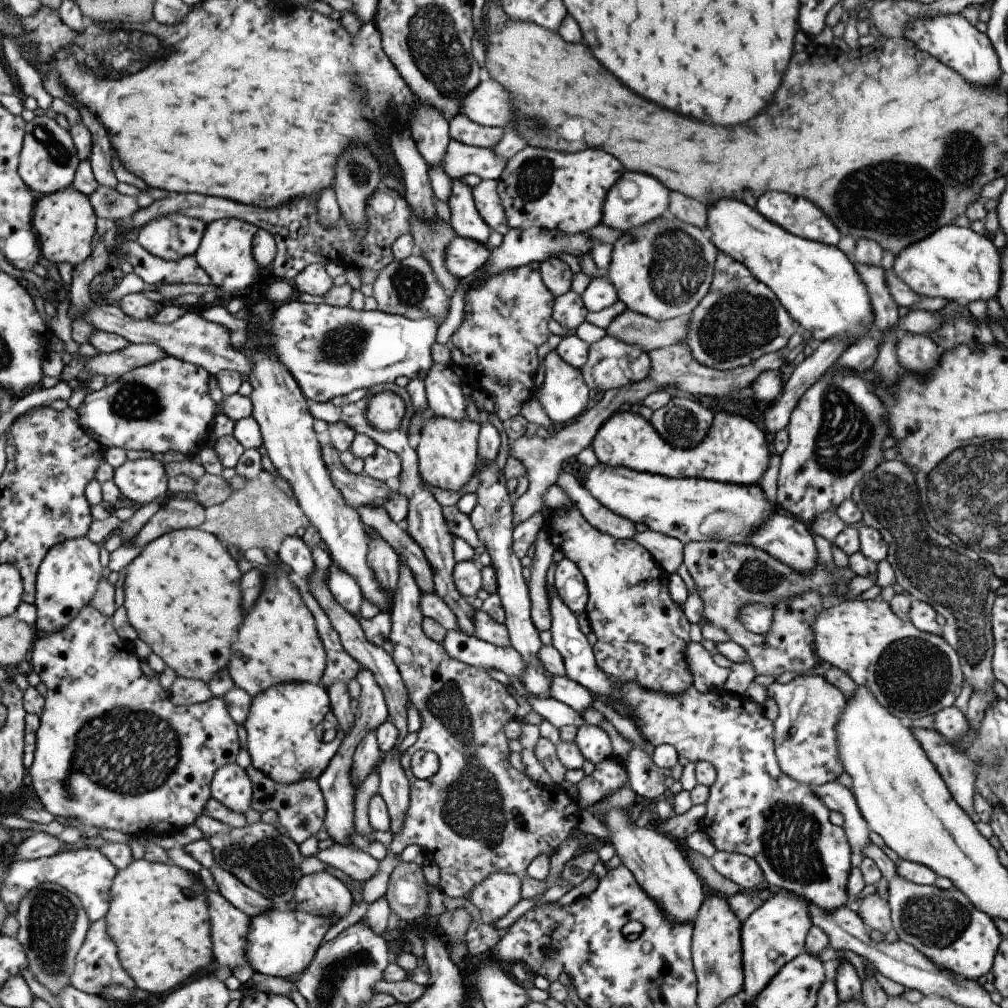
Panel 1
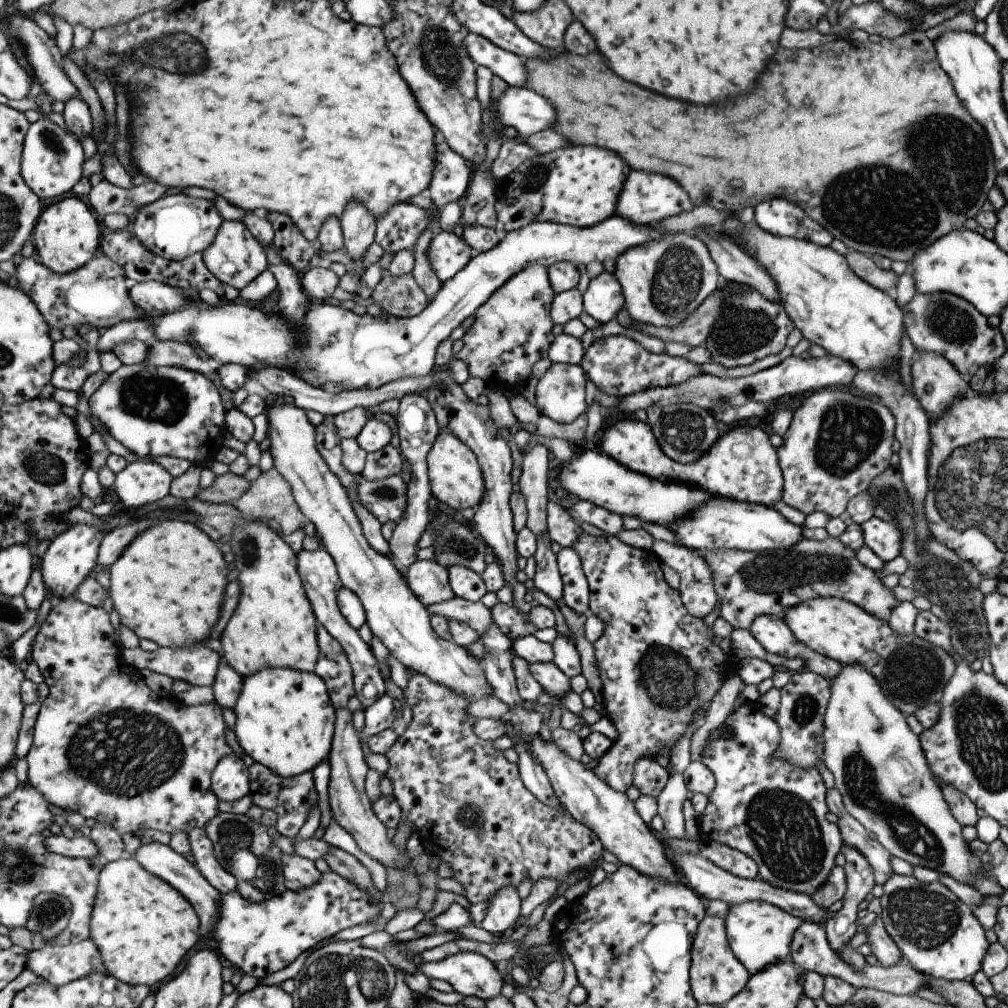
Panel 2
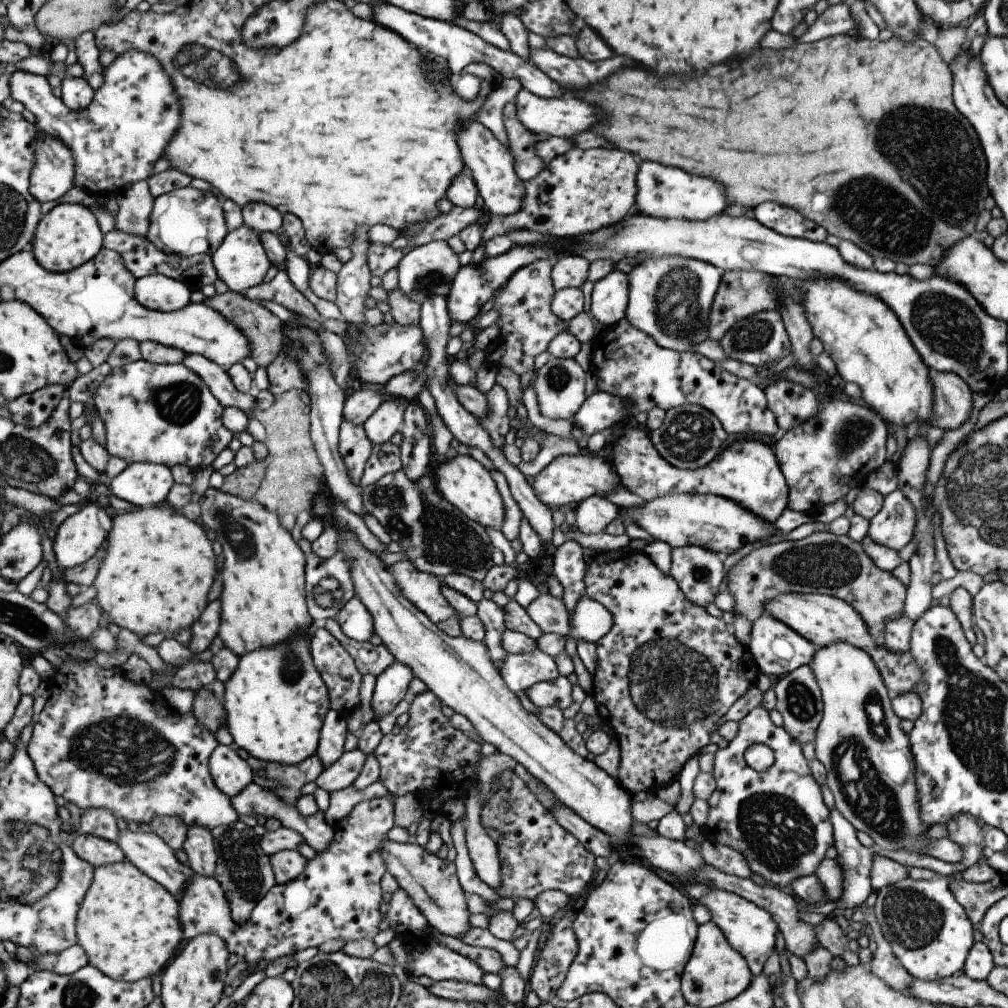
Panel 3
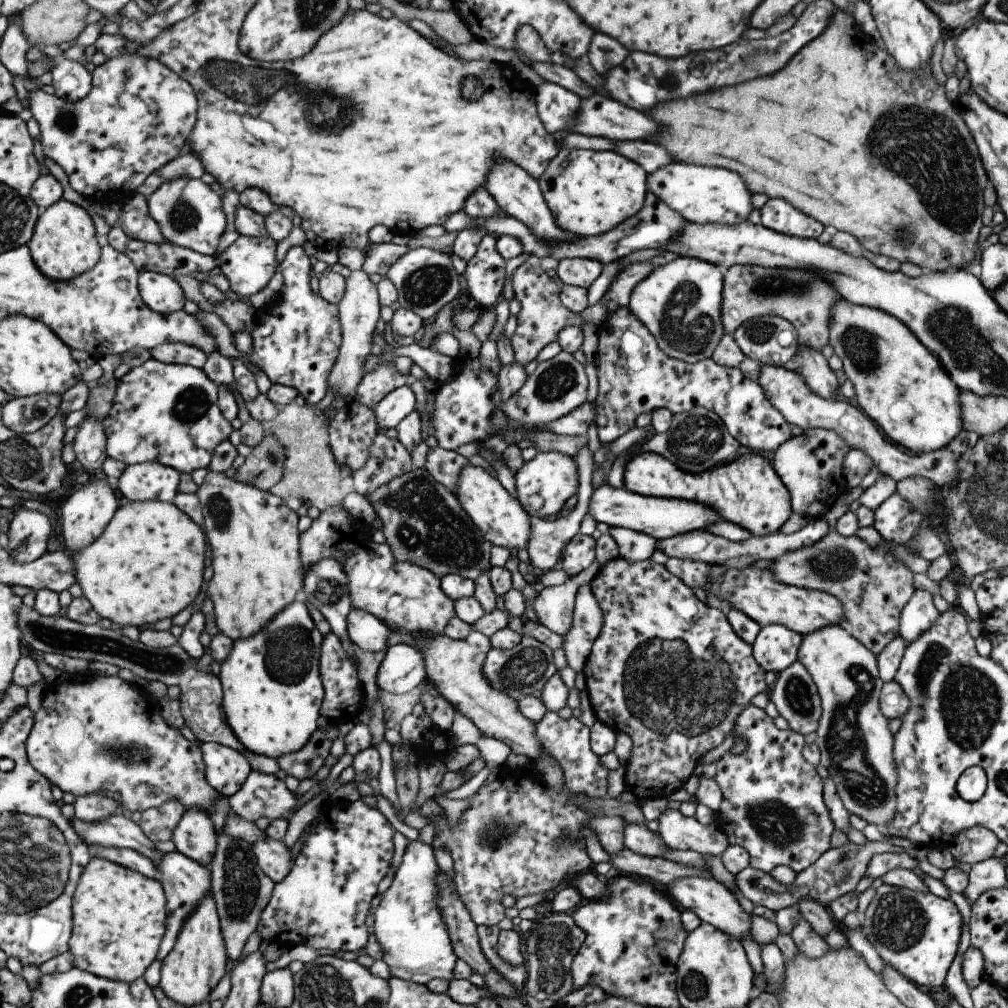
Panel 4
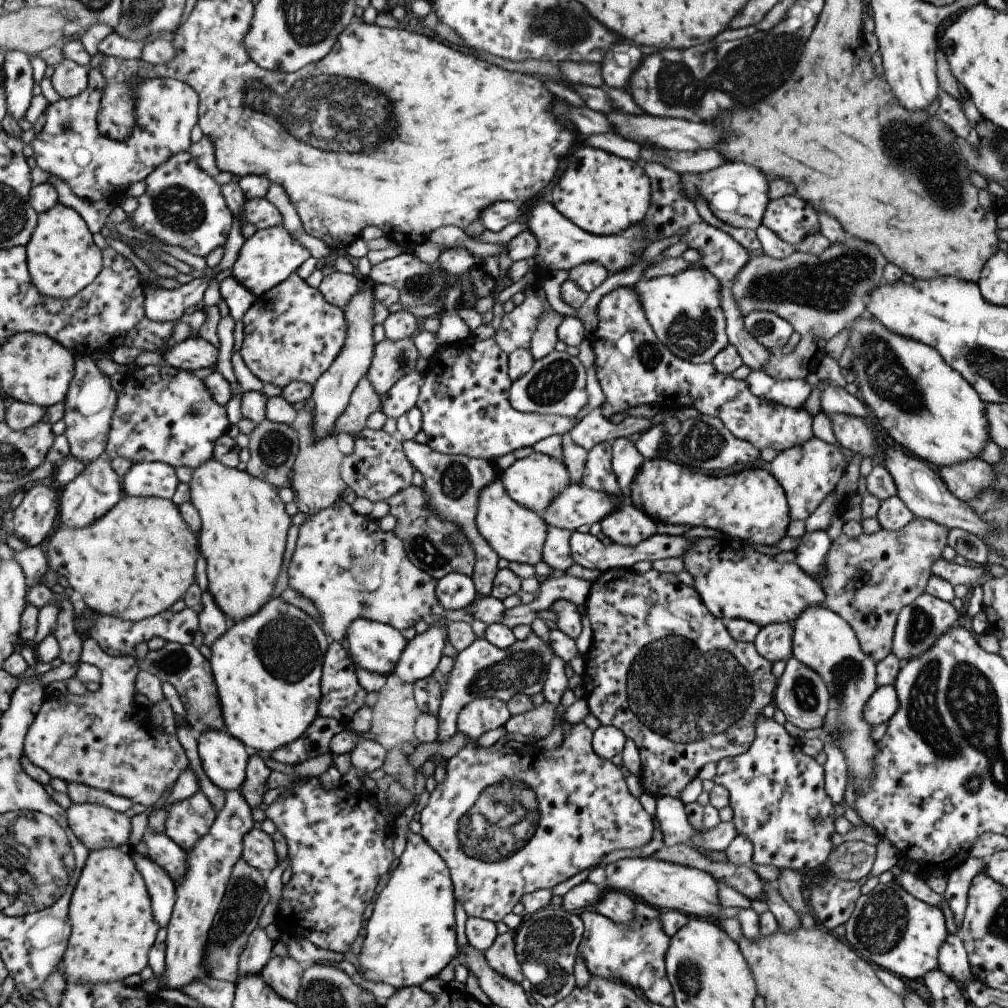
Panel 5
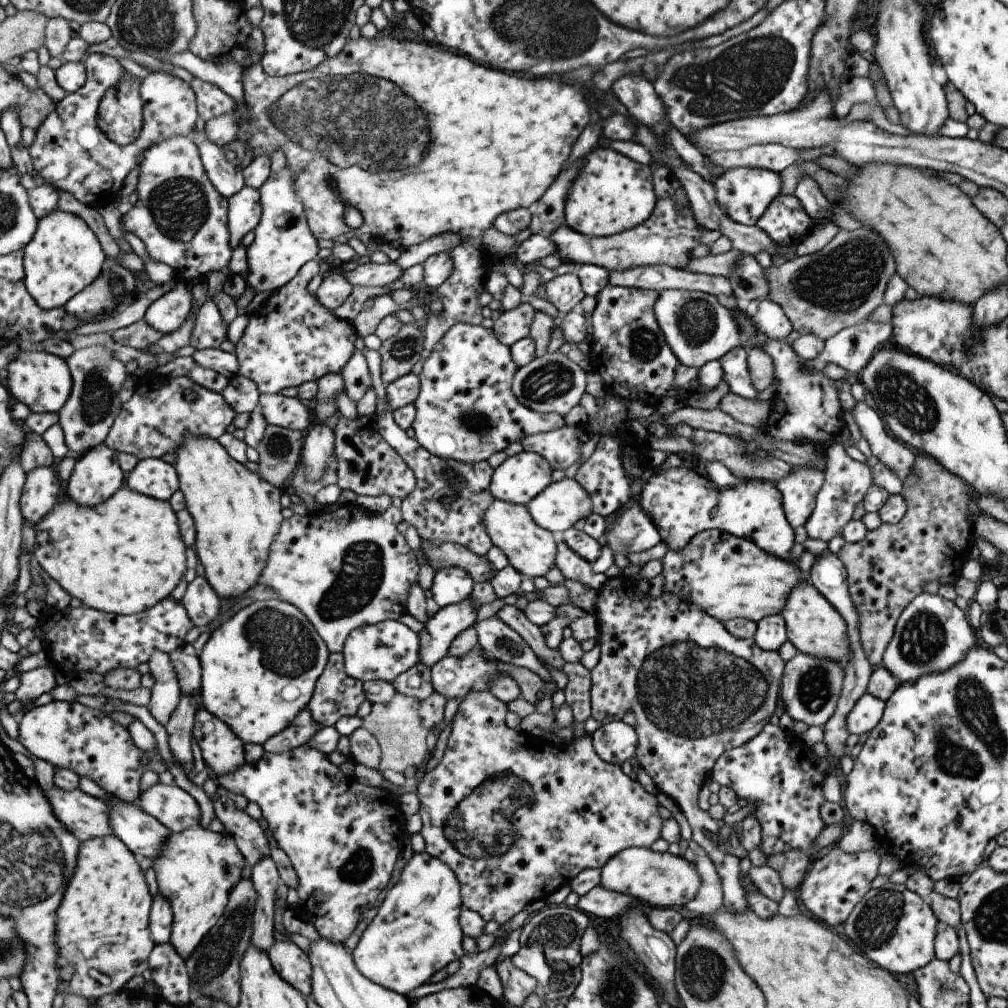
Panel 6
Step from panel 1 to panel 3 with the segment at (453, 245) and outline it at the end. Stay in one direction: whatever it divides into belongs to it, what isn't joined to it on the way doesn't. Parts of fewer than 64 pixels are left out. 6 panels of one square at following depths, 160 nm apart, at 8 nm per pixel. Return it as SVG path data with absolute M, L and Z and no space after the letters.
M431 241L418 247L413 247L403 255L397 266L398 286L411 300L421 304L428 296L439 295L445 298L451 286L455 273L459 270L457 255L446 242Z

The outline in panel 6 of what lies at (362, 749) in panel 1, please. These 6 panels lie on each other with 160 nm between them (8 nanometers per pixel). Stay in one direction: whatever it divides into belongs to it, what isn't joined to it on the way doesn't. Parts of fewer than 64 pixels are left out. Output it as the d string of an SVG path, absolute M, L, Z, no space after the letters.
M469 596L460 603L441 607L431 615L417 633L418 663L431 668L440 658L447 655L453 637L475 624L476 610Z

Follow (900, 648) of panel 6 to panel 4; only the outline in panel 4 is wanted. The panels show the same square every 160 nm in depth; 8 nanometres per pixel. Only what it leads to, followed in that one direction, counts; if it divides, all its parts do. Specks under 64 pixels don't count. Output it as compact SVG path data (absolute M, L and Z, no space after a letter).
M915 589L898 618L898 635L905 644L912 643L938 617L933 607L933 594L922 589Z

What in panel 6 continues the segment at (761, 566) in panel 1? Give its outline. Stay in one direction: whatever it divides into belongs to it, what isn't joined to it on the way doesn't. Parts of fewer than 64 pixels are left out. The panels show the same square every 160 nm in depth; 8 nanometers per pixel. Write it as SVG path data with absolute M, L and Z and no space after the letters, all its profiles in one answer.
M917 452L915 456L912 470L902 482L900 495L907 506L903 518L894 525L880 523L875 530L867 531L860 541L844 543L836 552L844 566L846 591L858 614L860 645L871 668L881 665L882 654L891 640L896 618L911 600L922 593L923 583L937 580L939 586L953 586L960 576L961 565L970 558L971 547L976 541L971 528L971 512L976 508L965 482L945 470L932 457Z

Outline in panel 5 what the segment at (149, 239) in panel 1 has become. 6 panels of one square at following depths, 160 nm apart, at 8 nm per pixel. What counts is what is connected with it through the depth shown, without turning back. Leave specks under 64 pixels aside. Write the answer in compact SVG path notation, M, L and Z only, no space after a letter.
M187 151L171 155L155 172L145 180L148 184L143 196L140 196L138 207L129 216L131 225L143 228L148 235L158 238L164 243L180 246L189 254L204 257L217 246L221 246L228 238L228 232L234 219L227 202L222 196L221 188L213 177L205 174Z

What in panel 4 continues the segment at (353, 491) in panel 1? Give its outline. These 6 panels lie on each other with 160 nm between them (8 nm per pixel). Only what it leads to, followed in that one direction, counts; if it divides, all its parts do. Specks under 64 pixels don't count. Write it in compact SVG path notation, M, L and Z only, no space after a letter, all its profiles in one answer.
M413 467L409 472L393 477L387 484L375 487L365 498L381 521L380 530L392 552L393 560L409 561L432 572L438 579L453 573L474 582L490 569L489 548L492 544L483 538L481 531L463 512L455 494L433 480L424 467Z

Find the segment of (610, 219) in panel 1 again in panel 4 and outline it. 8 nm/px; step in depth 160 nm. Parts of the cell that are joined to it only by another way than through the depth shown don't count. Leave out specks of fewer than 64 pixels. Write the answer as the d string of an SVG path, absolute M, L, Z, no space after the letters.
M667 164L646 176L646 190L688 223L732 225L747 221L751 210L749 191L741 178L721 168Z

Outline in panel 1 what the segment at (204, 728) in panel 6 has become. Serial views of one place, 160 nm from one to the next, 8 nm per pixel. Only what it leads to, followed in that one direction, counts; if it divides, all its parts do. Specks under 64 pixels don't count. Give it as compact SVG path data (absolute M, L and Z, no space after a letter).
M235 763L225 764L211 783L211 798L233 812L244 814L249 810L252 785L243 768Z

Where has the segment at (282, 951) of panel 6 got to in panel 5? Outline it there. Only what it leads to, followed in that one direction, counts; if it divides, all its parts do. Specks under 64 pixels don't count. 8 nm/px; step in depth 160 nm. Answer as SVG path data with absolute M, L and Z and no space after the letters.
M271 957L261 969L261 980L286 1001L293 1002L297 996L299 979L303 968L291 957Z

